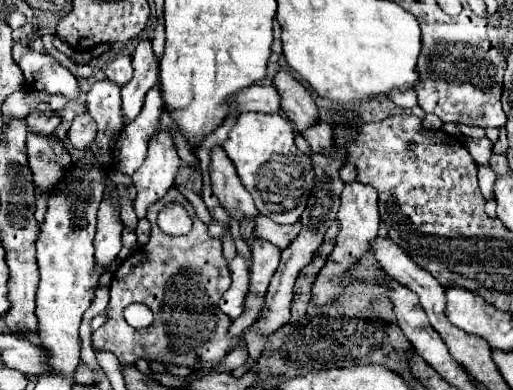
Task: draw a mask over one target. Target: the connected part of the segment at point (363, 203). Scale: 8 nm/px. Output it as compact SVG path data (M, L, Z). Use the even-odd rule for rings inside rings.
M358 181L350 183L344 187L342 191L342 205L340 211L336 215L336 221L340 225L340 233L336 237L336 245L332 249L332 253L328 255L324 267L320 269L320 273L316 275L314 283L312 283L312 303L316 307L326 307L332 305L340 293L344 291L346 285L350 285L352 281L356 281L350 275L350 269L358 263L358 259L368 253L372 249L372 241L374 237L378 237L378 227L380 227L380 217L378 217L378 193L372 187L360 185Z

